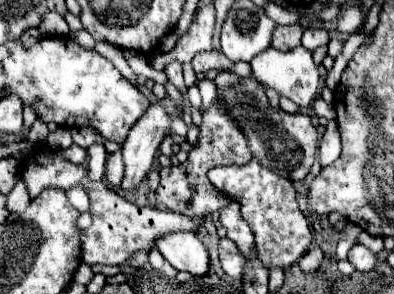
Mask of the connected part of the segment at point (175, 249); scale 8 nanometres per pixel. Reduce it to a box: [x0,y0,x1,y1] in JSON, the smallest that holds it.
[154,232,210,276]

